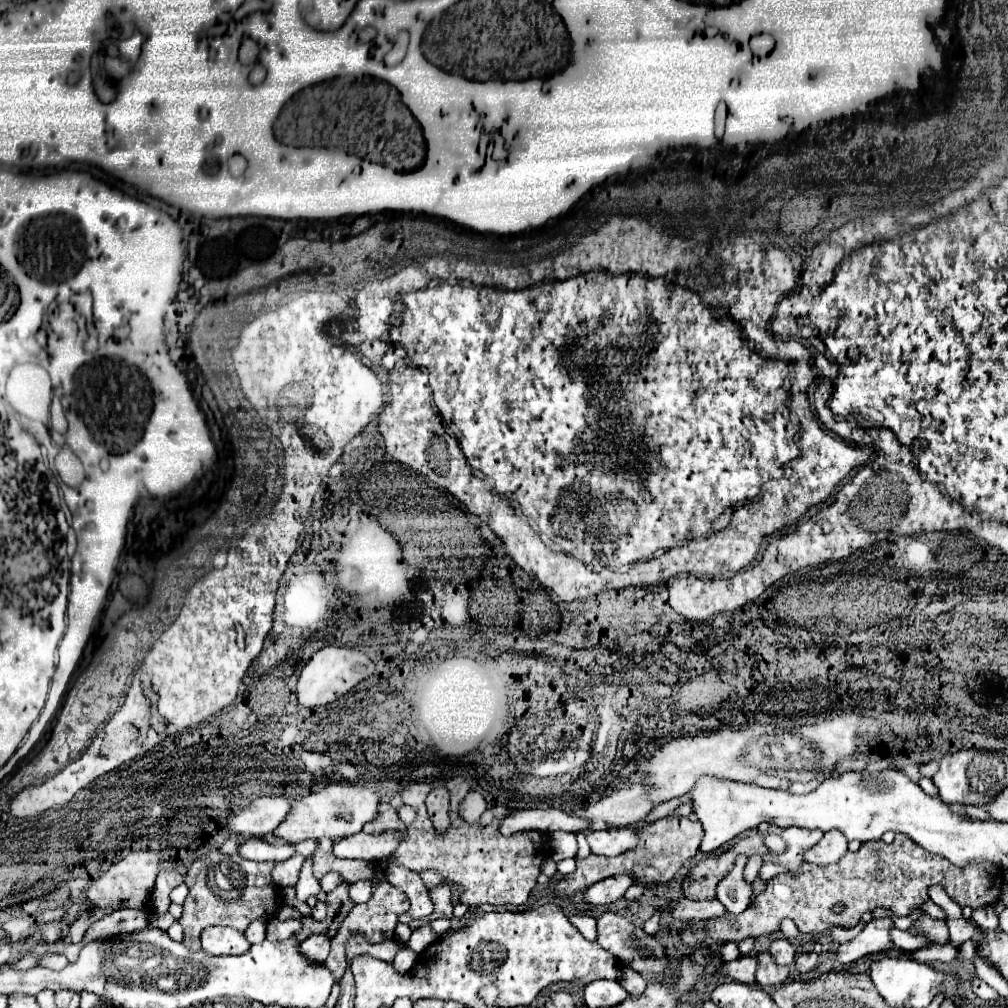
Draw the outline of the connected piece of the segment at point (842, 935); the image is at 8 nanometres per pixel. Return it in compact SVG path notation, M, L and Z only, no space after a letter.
M861 920L859 925L851 929L845 929L840 927L834 927L829 930L829 934L834 941L842 944L848 940L851 940L857 936L865 927L864 922Z

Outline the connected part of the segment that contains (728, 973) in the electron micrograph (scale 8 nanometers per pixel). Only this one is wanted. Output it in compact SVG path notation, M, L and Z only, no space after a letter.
M746 956L746 958L738 958L734 962L722 962L722 964L718 964L716 972L720 976L736 980L740 984L756 984L755 973L757 964L758 960L756 956Z

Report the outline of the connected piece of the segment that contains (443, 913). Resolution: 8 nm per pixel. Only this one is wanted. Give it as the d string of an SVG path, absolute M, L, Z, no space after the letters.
M436 886L430 890L430 898L434 902L434 912L430 916L426 916L424 920L416 920L410 924L410 928L420 928L422 924L428 924L436 918L452 918L452 900L450 900L450 890L446 886Z

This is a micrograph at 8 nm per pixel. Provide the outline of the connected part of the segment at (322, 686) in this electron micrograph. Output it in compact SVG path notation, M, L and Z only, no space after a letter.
M324 646L302 668L302 672L298 676L296 696L304 708L312 710L316 706L324 706L324 704L338 700L340 696L350 692L350 688L354 688L358 682L362 682L370 676L372 676L372 660L366 654L346 648L346 646Z

